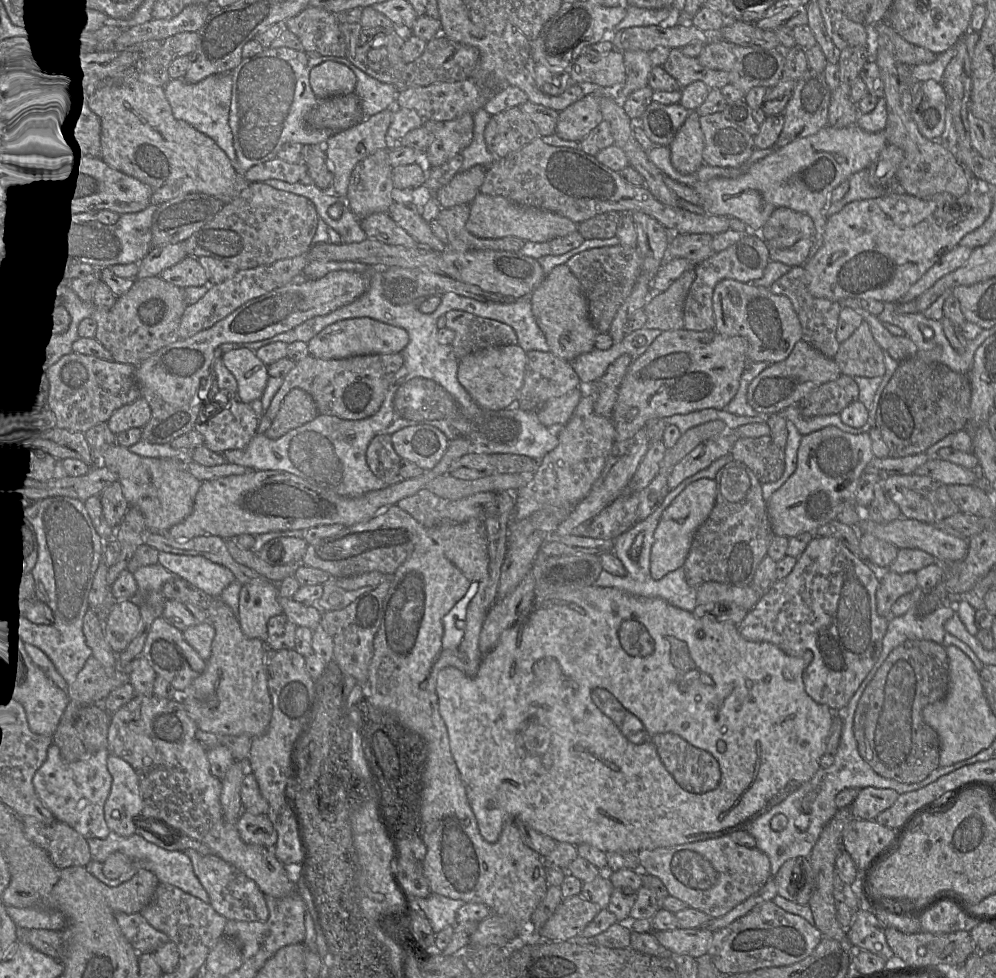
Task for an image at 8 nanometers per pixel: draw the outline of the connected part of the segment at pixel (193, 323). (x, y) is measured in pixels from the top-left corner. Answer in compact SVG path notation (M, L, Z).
M257 266L251 269L238 270L232 278L219 284L210 285L209 290L201 299L186 307L178 328L179 339L187 339L212 327L244 303L280 287L270 276L267 267Z

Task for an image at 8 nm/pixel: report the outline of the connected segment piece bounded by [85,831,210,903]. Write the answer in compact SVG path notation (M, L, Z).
M110 831L108 836L103 839L93 838L87 840L91 860L86 866L87 872L93 875L96 879L108 886L108 881L115 881L116 879L108 879L102 872L102 863L105 859L114 852L122 852L130 858L132 866L137 869L145 869L151 871L159 882L171 884L191 894L202 901L208 903L210 901L209 895L200 883L199 879L193 871L193 866L190 858L184 851L169 851L165 850L154 843L145 840L139 834L132 834L130 836L121 836L115 832Z

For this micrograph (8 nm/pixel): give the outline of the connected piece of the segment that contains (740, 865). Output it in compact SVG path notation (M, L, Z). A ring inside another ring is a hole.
M730 835L673 847L642 850L636 853L638 870L659 878L667 888L669 896L675 897L712 918L720 918L762 888L771 876L768 856L758 848L747 848L734 842Z

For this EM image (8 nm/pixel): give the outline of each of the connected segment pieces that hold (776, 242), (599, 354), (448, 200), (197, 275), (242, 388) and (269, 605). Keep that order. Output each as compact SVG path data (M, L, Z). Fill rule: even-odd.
M786 207L776 209L760 231L769 249L785 249L801 239L813 239L814 234L815 225L808 214Z
M644 326L626 334L620 343L613 344L607 350L594 348L588 353L579 355L571 361L571 365L579 376L581 384L585 387L589 386L597 381L605 373L608 366L621 355L627 354L632 360L638 358L661 332L659 329L650 329ZM636 335L645 337L643 345L633 345L633 339Z
M476 165L456 174L447 185L434 194L441 208L470 204L480 193L486 169L487 167Z
M186 256L179 263L163 270L159 277L180 288L200 287L208 283L206 272L197 260L198 257Z
M247 348L230 350L222 355L225 367L237 381L238 398L251 404L254 400L261 399L268 378L267 366Z
M251 582L244 584L239 593L238 621L244 635L261 640L265 646L268 638L267 622L283 610L278 602L278 584L273 582Z

